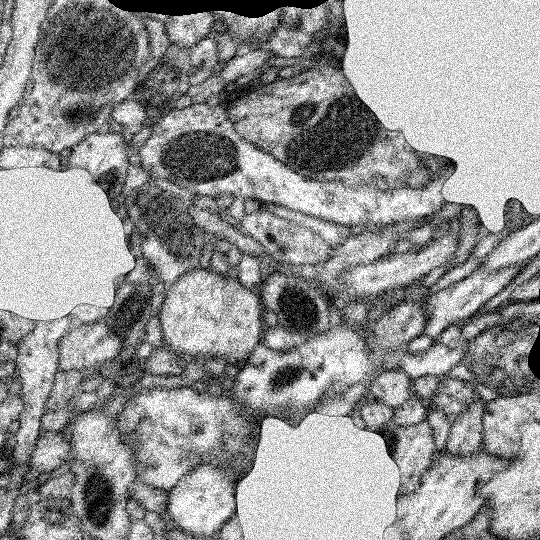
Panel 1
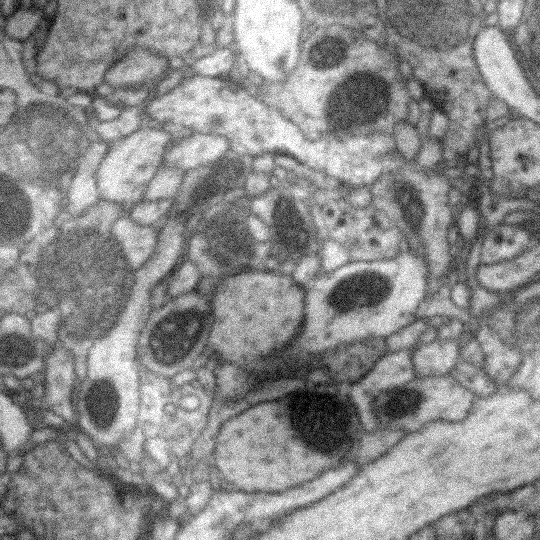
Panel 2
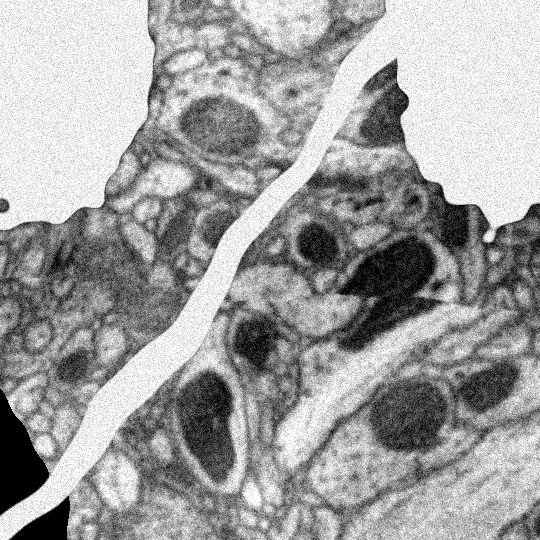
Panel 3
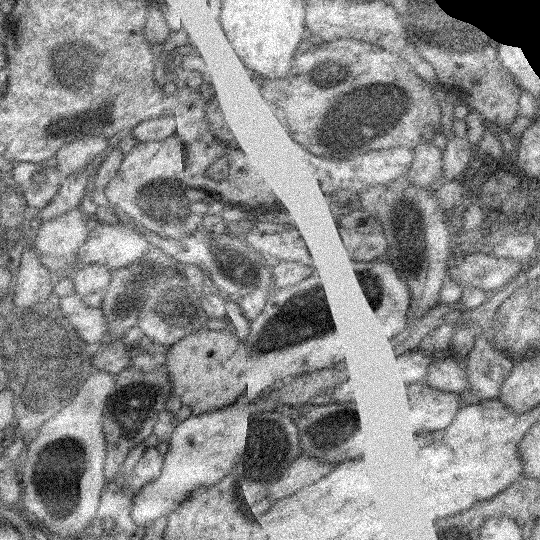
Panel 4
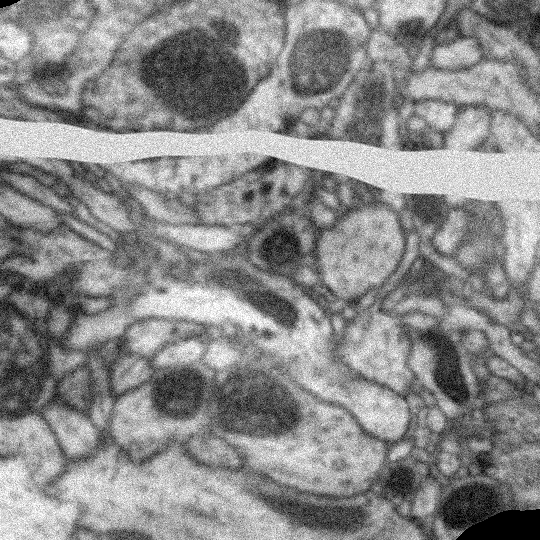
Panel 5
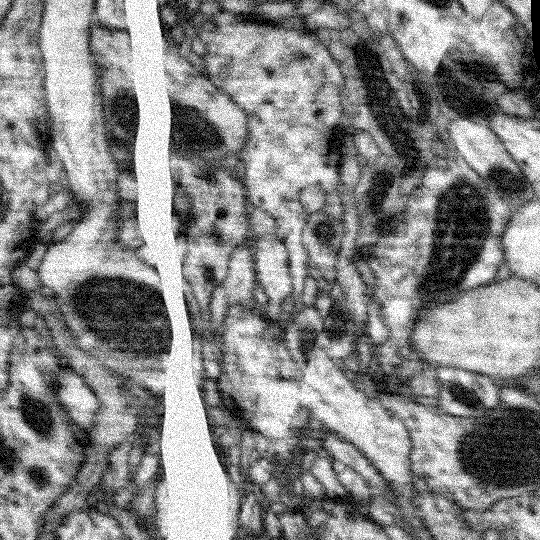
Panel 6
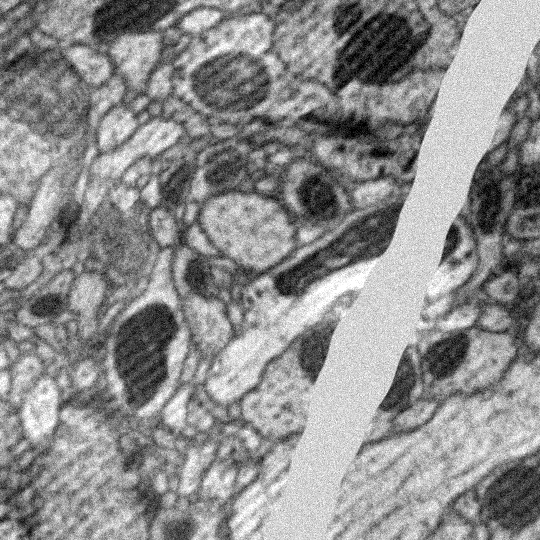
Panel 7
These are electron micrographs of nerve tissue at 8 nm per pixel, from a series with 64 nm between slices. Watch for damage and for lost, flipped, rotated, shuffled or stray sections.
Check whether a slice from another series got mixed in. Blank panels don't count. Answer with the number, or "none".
6

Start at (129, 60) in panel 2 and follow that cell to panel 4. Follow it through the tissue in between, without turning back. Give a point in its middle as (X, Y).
(77, 156)

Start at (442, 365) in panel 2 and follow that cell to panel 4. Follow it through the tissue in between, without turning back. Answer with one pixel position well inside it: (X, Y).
(411, 368)

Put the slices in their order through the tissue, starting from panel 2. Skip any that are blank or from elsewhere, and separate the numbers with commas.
2, 4, 3, 7, 5, 1

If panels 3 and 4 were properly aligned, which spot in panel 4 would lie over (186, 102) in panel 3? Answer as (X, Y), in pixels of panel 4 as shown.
(140, 175)

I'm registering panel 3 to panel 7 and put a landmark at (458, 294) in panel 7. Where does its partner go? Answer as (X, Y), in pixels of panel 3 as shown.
(496, 318)

